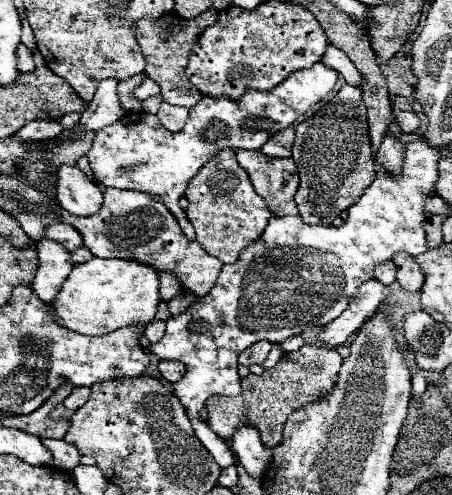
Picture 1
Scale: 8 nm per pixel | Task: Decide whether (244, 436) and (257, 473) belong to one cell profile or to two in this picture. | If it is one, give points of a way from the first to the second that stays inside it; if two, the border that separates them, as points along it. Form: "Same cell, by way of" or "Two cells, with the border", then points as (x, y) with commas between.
Same cell, by way of (246, 459)

